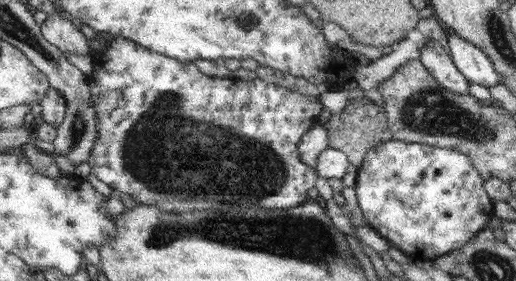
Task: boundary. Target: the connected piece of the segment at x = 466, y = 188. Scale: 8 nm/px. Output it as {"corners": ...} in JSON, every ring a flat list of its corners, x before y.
{"corners":[[391,140,367,153,360,165,356,194,368,225,408,258,434,260,465,247,480,231,485,230,494,212,494,199,487,193,486,180,472,159,462,152,424,143]]}

